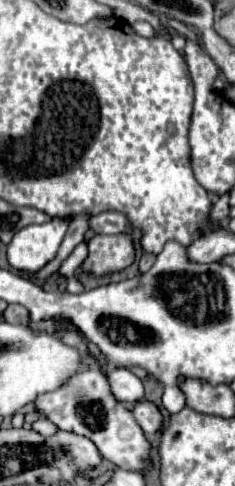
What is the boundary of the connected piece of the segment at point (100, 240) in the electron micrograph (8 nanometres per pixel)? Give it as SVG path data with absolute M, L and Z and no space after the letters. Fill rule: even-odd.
M97 234L89 240L89 256L79 266L91 276L107 276L131 266L135 260L135 246L129 234Z

